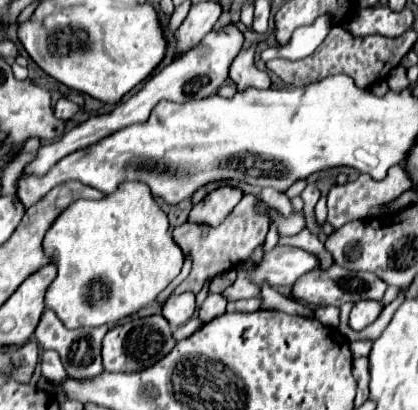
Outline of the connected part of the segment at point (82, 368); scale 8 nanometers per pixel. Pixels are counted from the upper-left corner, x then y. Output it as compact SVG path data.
M47 308L41 316L37 330L35 330L35 336L45 350L51 348L51 350L59 352L61 362L67 370L67 376L81 378L81 376L95 376L97 372L103 370L103 366L101 366L101 340L103 340L107 330L109 330L109 326L105 326L105 324L95 326L95 328L73 328L73 330L69 330L61 324L61 320L57 320L57 314Z

